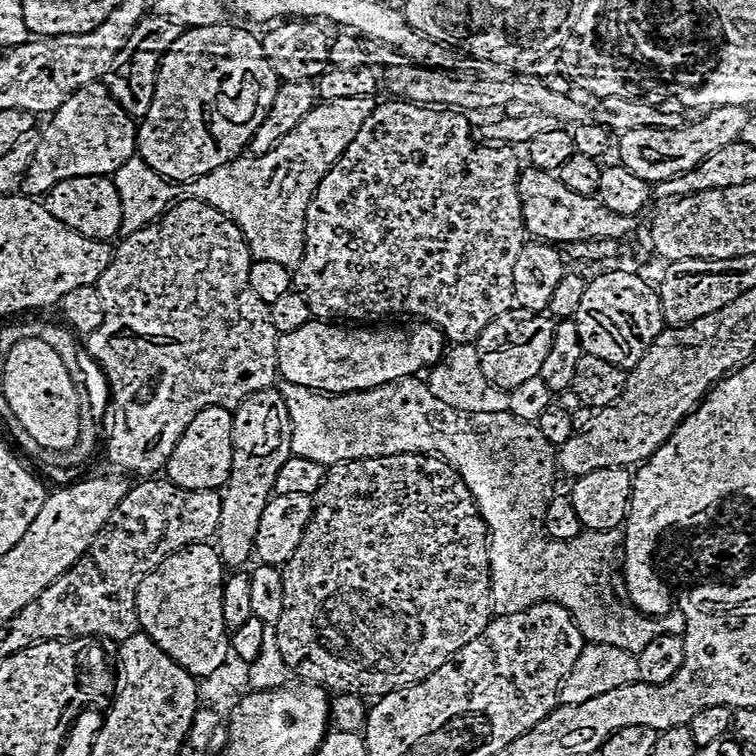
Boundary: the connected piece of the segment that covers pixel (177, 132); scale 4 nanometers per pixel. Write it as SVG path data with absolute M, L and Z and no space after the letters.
M231 22L181 31L160 60L150 110L138 124L138 154L146 166L166 180L191 182L237 159L251 145L254 130L258 130L262 118L266 118L278 87L278 78L270 62L266 62L260 41L259 35L235 28Z

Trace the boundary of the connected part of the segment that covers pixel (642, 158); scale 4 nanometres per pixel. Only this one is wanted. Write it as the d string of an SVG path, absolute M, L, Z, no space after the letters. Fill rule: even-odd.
M742 104L718 106L709 108L697 118L693 124L677 126L674 128L651 128L642 126L638 130L626 130L619 133L620 156L619 159L630 170L643 180L659 182L669 180L672 176L698 166L714 150L722 146L730 146L734 141L743 137L746 122L750 115L749 109Z

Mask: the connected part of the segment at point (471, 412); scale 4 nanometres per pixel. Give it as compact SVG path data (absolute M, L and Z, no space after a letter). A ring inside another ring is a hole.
M475 343L452 344L432 365L427 376L428 388L420 378L406 376L403 380L392 380L389 384L367 388L364 392L339 394L314 392L306 386L281 379L278 387L282 402L286 402L288 421L292 427L292 455L310 458L327 466L343 460L364 460L368 456L389 456L399 452L438 454L466 482L476 500L476 509L488 527L488 575L493 605L499 606L507 600L524 600L520 602L525 605L535 604L538 600L555 600L579 618L580 630L589 641L601 640L604 643L585 643L582 654L578 654L578 662L574 662L560 685L559 703L586 702L586 698L594 698L594 694L637 683L640 676L638 662L633 654L640 652L660 633L679 633L682 624L677 613L671 611L653 618L636 611L627 603L619 604L608 592L596 592L592 600L600 613L583 617L584 604L580 601L580 591L584 588L584 579L592 580L596 572L603 570L604 563L612 556L608 547L613 537L606 532L585 531L573 540L549 540L538 531L538 522L544 518L544 502L550 495L548 487L552 484L552 475L558 472L558 456L554 445L542 438L542 430L538 430L534 422L519 420L508 411L508 393L494 386L494 382L482 374Z

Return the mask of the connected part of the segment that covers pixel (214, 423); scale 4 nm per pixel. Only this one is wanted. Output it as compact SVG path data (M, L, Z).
M225 405L206 406L190 418L172 448L166 465L167 479L190 490L223 489L232 461L232 412Z

